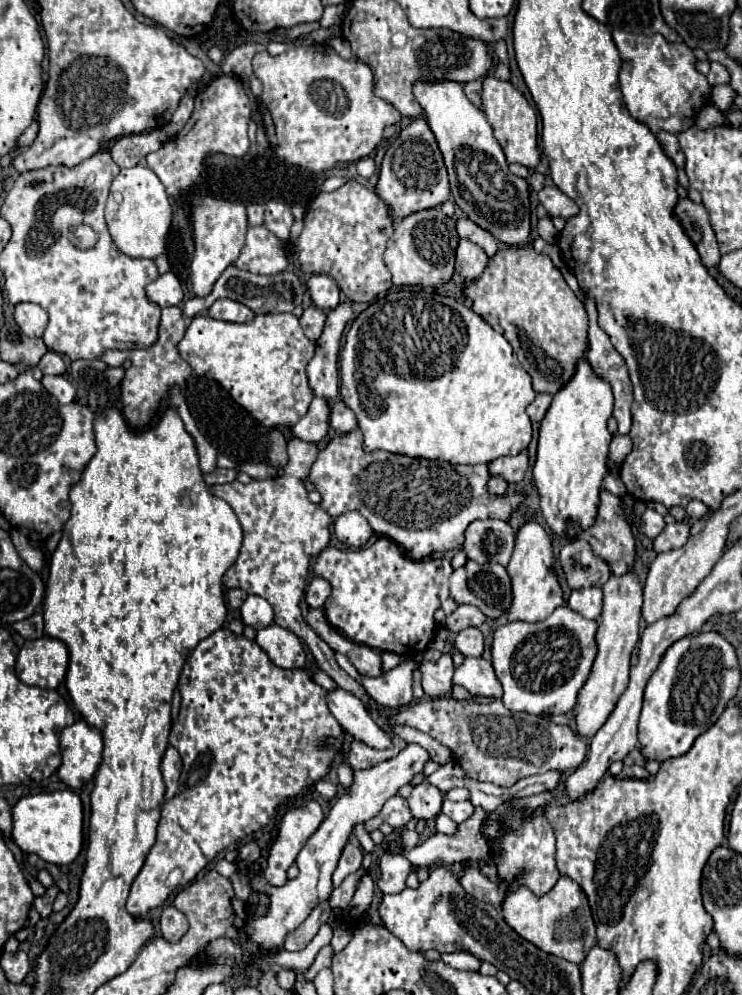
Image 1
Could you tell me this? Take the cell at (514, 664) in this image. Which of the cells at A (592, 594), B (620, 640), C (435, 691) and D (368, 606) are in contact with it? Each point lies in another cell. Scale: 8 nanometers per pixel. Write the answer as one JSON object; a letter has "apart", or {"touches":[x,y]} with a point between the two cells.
{"A":{"touches":[579,613]},"B":{"touches":[592,663]},"C":"apart","D":"apart"}

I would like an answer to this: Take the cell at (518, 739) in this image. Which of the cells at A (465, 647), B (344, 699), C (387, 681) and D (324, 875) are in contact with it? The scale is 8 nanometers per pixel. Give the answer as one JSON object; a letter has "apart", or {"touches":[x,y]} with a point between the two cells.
{"A":"apart","B":{"touches":[380,728]},"C":{"touches":[402,706]},"D":{"touches":[382,761]}}

